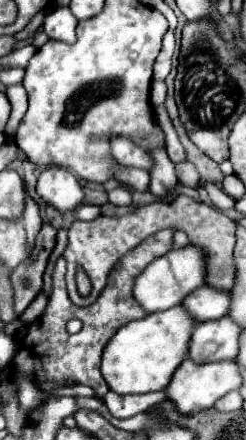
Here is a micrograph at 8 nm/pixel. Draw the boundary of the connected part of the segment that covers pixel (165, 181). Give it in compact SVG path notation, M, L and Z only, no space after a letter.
M164 149L150 151L150 155L154 157L154 169L150 171L150 191L160 199L164 199L168 191L172 191L178 183L174 173L174 163L168 159Z

